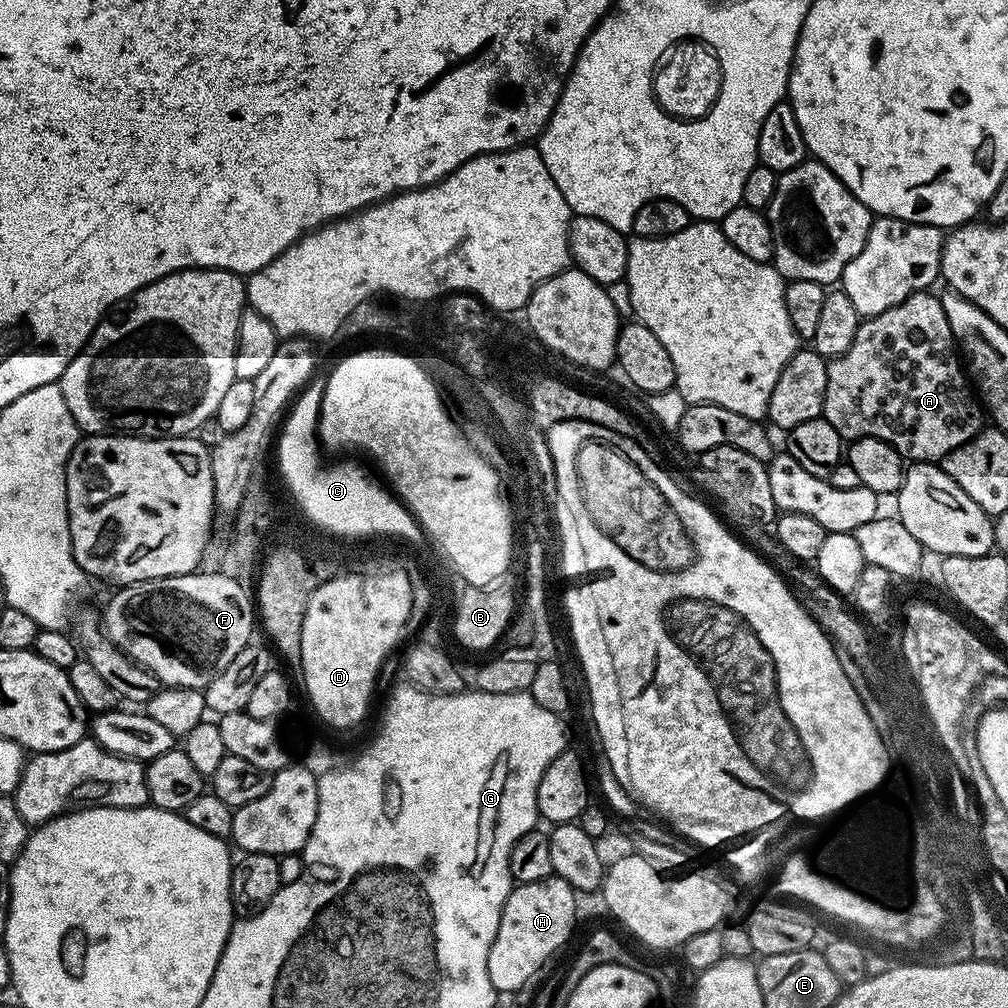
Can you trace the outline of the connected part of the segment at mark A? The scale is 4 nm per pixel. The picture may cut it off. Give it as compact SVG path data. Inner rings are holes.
M928 290L915 292L898 306L861 319L850 350L828 361L822 419L838 430L841 440L882 439L895 447L905 461L940 462L946 454L974 439L985 427L986 416L962 367L962 356L950 330L946 310L942 310L939 295L932 294Z

